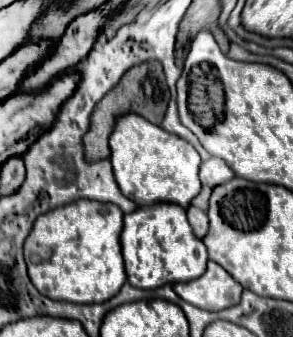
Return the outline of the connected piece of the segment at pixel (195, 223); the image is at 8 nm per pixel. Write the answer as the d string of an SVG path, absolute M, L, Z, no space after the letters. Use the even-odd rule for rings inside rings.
M188 206L186 214L188 214L188 222L190 222L194 234L198 238L204 238L206 230L208 230L208 216L206 216L206 212L200 210L200 208L196 208L196 206Z

